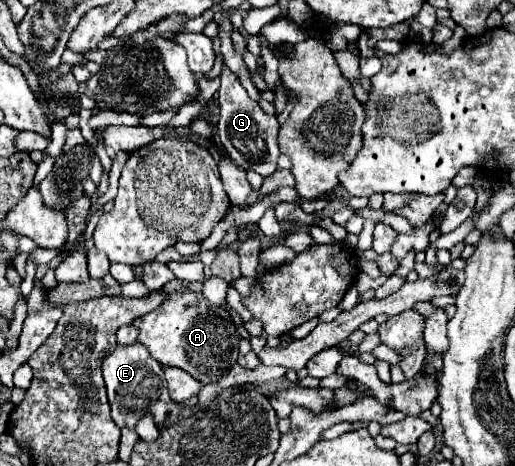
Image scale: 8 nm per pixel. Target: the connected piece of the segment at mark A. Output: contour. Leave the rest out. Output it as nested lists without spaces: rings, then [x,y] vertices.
[[[199,292],[171,294],[159,310],[153,310],[133,322],[139,328],[139,342],[163,366],[175,366],[189,372],[201,384],[217,382],[225,376],[239,356],[239,334],[223,308],[213,306]]]

